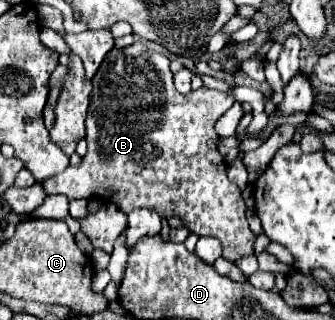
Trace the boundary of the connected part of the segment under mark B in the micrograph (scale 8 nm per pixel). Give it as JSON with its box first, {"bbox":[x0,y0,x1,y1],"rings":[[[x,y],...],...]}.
{"bbox":[42,42,256,262],"rings":[[[134,42],[128,48],[112,48],[92,78],[94,90],[90,96],[90,108],[86,116],[86,142],[88,154],[78,168],[66,168],[64,172],[42,180],[42,188],[48,196],[64,194],[68,200],[98,198],[102,202],[116,204],[122,212],[130,214],[136,208],[150,208],[162,218],[176,216],[196,236],[214,236],[222,242],[222,256],[236,262],[244,254],[254,254],[256,236],[246,222],[246,204],[242,192],[226,176],[226,162],[216,148],[218,134],[214,132],[216,120],[236,102],[230,92],[218,92],[212,88],[198,88],[192,94],[180,94],[174,88],[168,58],[160,52],[148,50],[142,42]]]}

